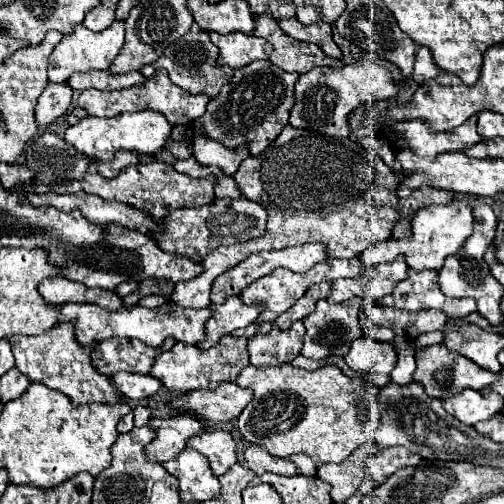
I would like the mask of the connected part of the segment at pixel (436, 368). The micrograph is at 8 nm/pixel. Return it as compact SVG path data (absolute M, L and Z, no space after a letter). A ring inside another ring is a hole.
M443 343L419 349L415 353L415 361L417 361L417 371L415 371L413 379L423 383L427 395L431 395L435 399L441 399L441 401L451 397L451 395L455 395L455 393L461 393L463 389L477 389L477 391L481 391L481 389L489 387L491 383L495 383L499 379L499 373L491 373L487 369L481 369L471 359L467 359L467 357L463 357L459 353L449 351Z

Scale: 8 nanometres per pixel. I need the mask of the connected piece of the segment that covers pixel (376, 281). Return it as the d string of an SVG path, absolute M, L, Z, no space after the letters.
M399 257L391 263L383 263L373 269L367 269L359 279L333 281L333 289L327 299L331 303L339 303L339 301L353 299L353 297L377 301L403 279L407 279L407 263L405 263L405 259Z

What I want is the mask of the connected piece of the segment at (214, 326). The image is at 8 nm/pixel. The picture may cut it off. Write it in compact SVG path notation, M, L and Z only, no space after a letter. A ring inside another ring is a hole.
M231 297L223 305L213 309L211 319L207 321L207 339L201 343L203 349L213 347L223 335L233 333L239 327L247 327L257 321L261 313L261 305L245 305L241 297Z

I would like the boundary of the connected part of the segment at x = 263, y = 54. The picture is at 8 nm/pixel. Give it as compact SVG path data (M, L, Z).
M207 31L211 41L219 47L219 63L229 65L233 69L245 67L247 63L253 63L257 59L269 59L273 47L267 39L257 35L243 35L241 31L219 35L215 31Z

